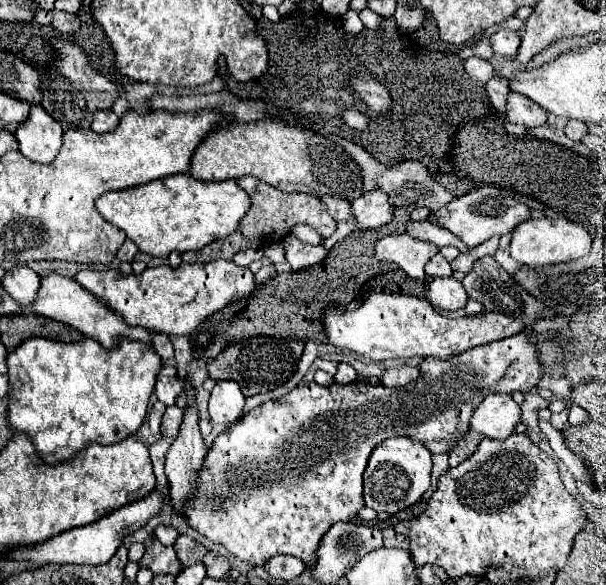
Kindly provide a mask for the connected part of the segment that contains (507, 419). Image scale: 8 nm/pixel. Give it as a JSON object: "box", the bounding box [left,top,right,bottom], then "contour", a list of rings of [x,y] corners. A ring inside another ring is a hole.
{"box":[471,395,521,439],"contour":[[[487,395],[471,417],[471,427],[489,439],[507,439],[521,423],[521,407],[511,395]]]}

